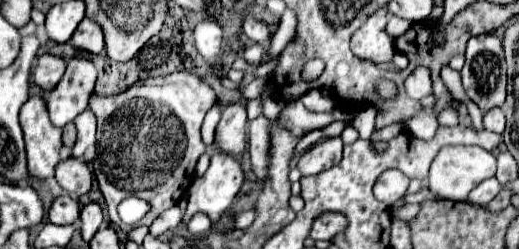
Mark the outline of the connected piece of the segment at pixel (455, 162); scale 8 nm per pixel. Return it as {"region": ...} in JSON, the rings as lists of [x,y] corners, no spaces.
{"region":[[[447,145],[433,159],[427,185],[441,199],[463,201],[473,187],[477,187],[481,181],[493,175],[495,175],[495,155],[491,151],[485,151],[481,147],[467,147],[467,145]]]}

